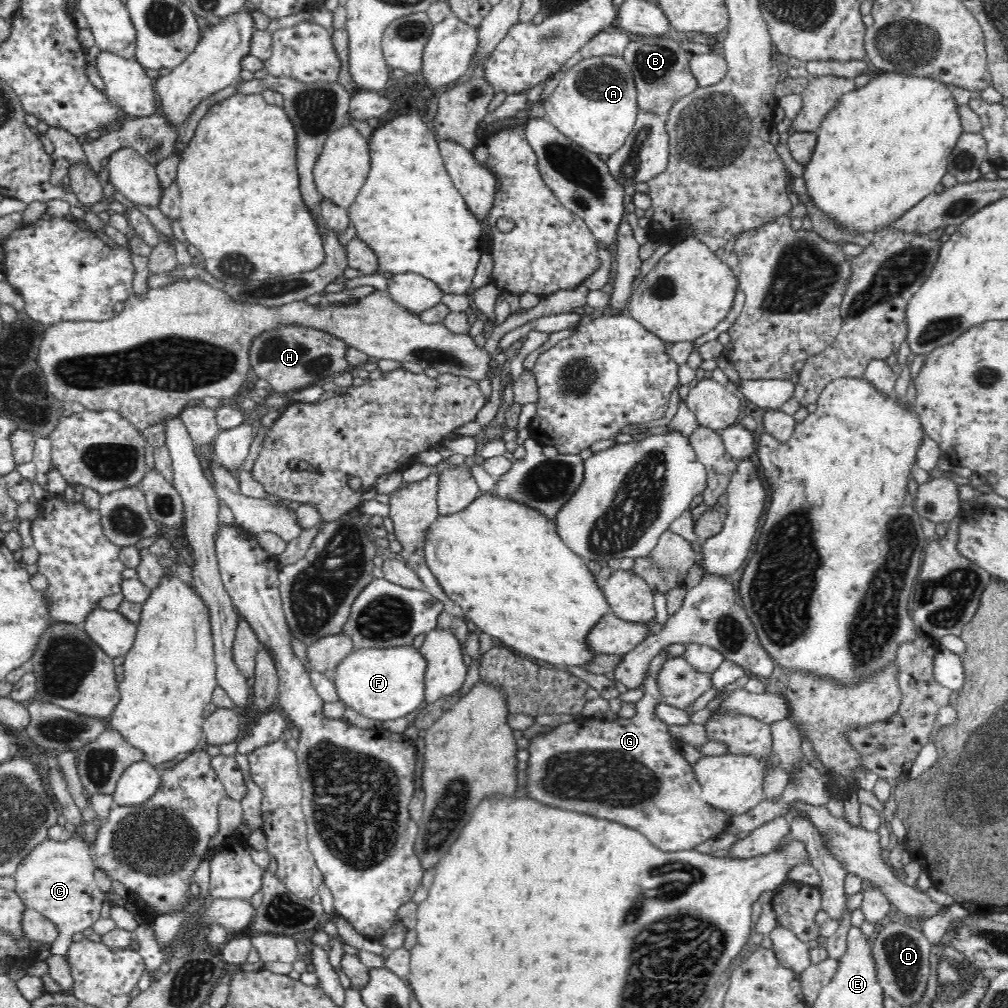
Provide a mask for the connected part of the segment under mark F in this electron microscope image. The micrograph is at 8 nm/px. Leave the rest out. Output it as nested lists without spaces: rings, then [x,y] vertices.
[[[412,644],[380,649],[355,648],[333,671],[332,680],[345,706],[354,708],[362,716],[384,722],[410,714],[425,700],[427,669],[425,658]]]

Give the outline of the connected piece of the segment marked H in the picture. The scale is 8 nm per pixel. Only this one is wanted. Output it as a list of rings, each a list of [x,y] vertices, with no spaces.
[[[280,326],[272,328],[271,331],[262,332],[251,342],[249,359],[251,362],[253,379],[264,379],[270,383],[270,387],[278,396],[285,396],[287,393],[294,394],[307,387],[314,385],[329,386],[334,375],[351,372],[351,364],[347,359],[347,350],[351,346],[342,339],[337,339],[329,332],[321,331],[319,328],[302,326]]]

